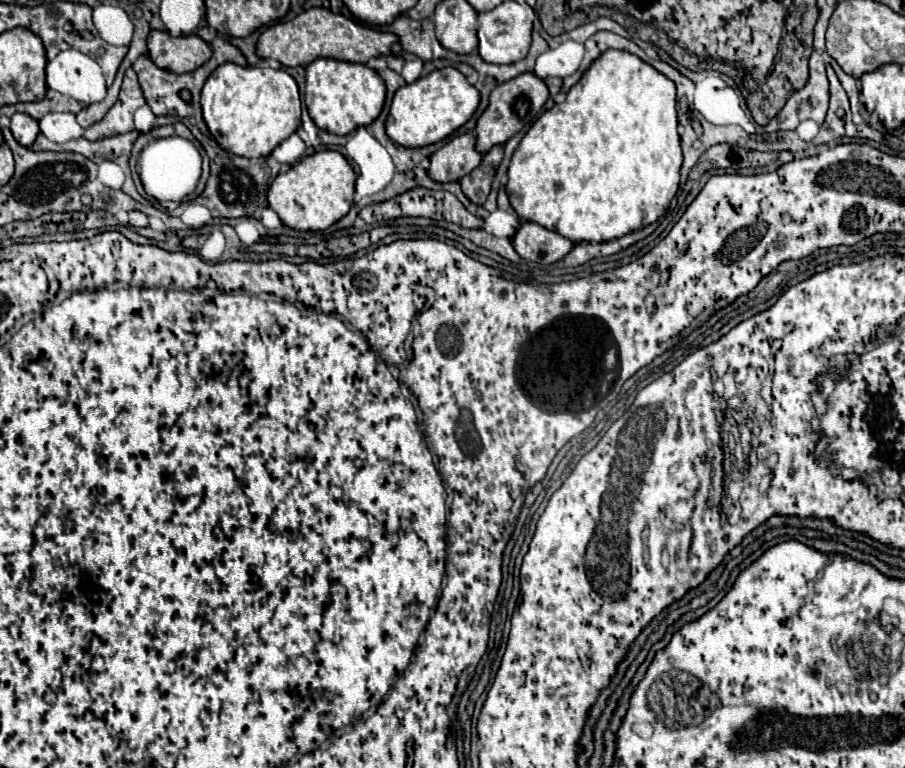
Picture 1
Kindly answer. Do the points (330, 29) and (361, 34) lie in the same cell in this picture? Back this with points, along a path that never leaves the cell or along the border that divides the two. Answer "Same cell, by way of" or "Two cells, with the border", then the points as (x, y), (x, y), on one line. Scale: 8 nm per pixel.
Same cell, by way of (347, 43)

